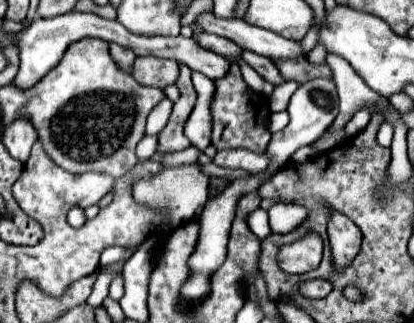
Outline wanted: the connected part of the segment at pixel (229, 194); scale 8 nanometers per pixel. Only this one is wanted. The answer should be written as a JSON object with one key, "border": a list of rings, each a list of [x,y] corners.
{"border":[[[255,174],[253,178],[245,178],[245,180],[235,180],[229,184],[229,188],[225,188],[215,200],[209,200],[203,214],[201,214],[201,234],[199,234],[199,242],[195,248],[195,254],[189,260],[189,268],[191,268],[191,278],[187,280],[187,284],[181,288],[181,296],[183,300],[189,302],[199,302],[201,298],[207,296],[207,286],[209,286],[209,276],[223,264],[225,256],[227,256],[227,240],[229,240],[229,228],[235,216],[235,200],[239,200],[241,194],[257,190],[261,186],[261,174]]]}

